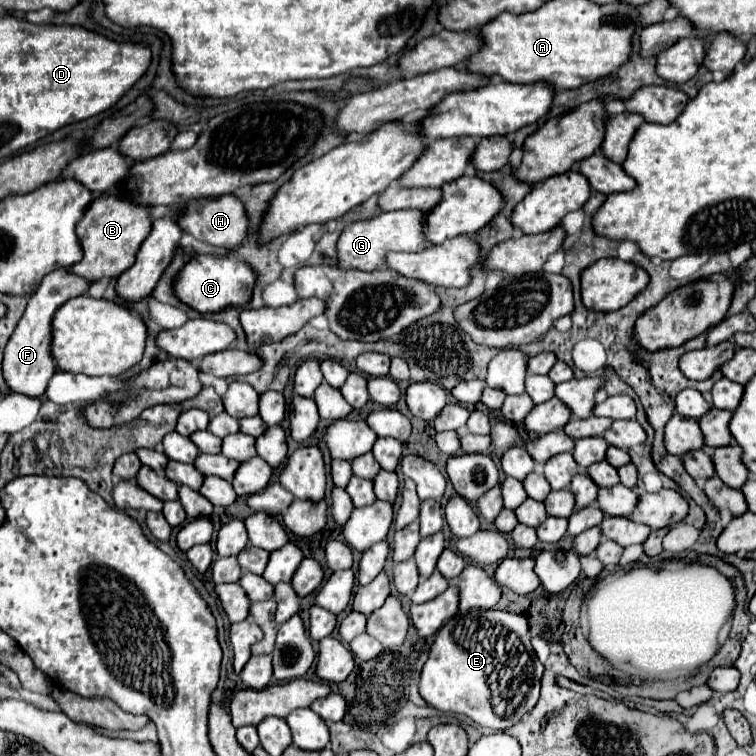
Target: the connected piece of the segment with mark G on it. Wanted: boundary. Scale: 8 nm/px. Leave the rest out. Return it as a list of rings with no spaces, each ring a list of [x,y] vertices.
[[[399,209],[399,211],[387,211],[367,221],[351,223],[343,229],[337,251],[339,251],[339,263],[343,269],[361,269],[361,271],[375,271],[385,265],[387,253],[391,251],[421,251],[427,247],[425,241],[425,217],[427,211],[421,209]]]

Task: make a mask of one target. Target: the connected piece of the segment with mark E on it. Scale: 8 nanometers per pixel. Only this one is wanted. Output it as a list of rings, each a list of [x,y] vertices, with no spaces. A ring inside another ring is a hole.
[[[467,611],[451,617],[435,635],[435,641],[429,649],[427,663],[423,665],[419,693],[427,701],[427,705],[471,717],[475,723],[483,727],[491,727],[495,731],[509,729],[517,723],[517,717],[535,707],[539,699],[543,665],[539,663],[531,641],[529,641],[529,623],[523,615],[515,615],[509,611]],[[509,653],[527,653],[525,657],[509,657]]]

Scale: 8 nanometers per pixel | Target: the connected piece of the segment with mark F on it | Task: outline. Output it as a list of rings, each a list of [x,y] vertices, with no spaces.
[[[59,267],[53,273],[47,273],[39,285],[39,289],[31,295],[27,309],[21,317],[21,321],[17,323],[7,347],[5,347],[5,357],[3,357],[3,377],[9,385],[11,391],[15,393],[23,393],[29,397],[39,397],[45,393],[49,379],[55,373],[55,361],[51,357],[51,323],[53,323],[53,315],[57,313],[57,309],[77,297],[83,295],[87,289],[91,287],[89,281],[85,281],[83,277],[77,277],[75,273],[71,273],[67,267]]]

